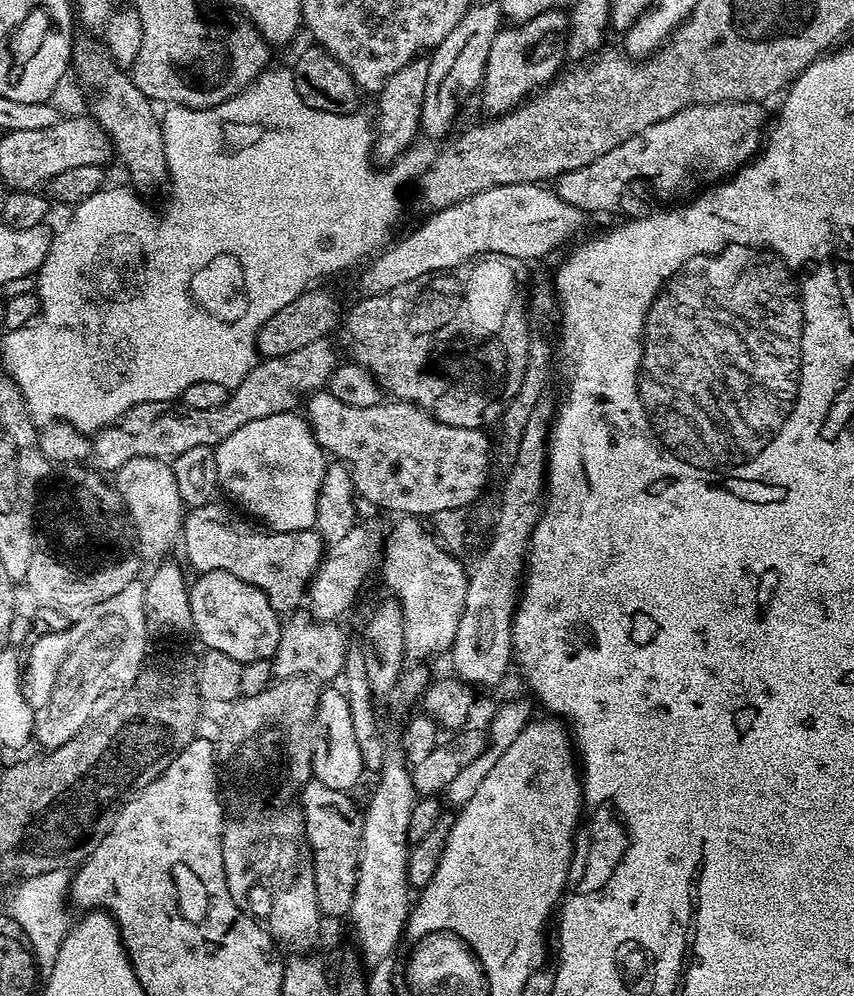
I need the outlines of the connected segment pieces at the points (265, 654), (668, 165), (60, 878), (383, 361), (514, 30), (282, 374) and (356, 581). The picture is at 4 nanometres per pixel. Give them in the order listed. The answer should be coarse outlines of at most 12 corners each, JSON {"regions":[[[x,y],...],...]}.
{"regions":[[[202,572],[188,615],[203,647],[271,661],[282,620],[266,594]],[[754,100],[695,104],[556,177],[562,202],[614,211],[628,184],[664,196],[759,153]],[[67,868],[25,877],[10,909],[37,969],[52,972],[67,935]],[[510,256],[357,299],[393,401],[487,429],[527,366]],[[565,11],[501,27],[480,104],[495,118],[563,67]],[[331,339],[261,359],[214,410],[168,403],[154,450],[171,461],[291,412],[338,363]],[[355,524],[329,544],[306,594],[334,622],[379,565],[383,541]]]}

